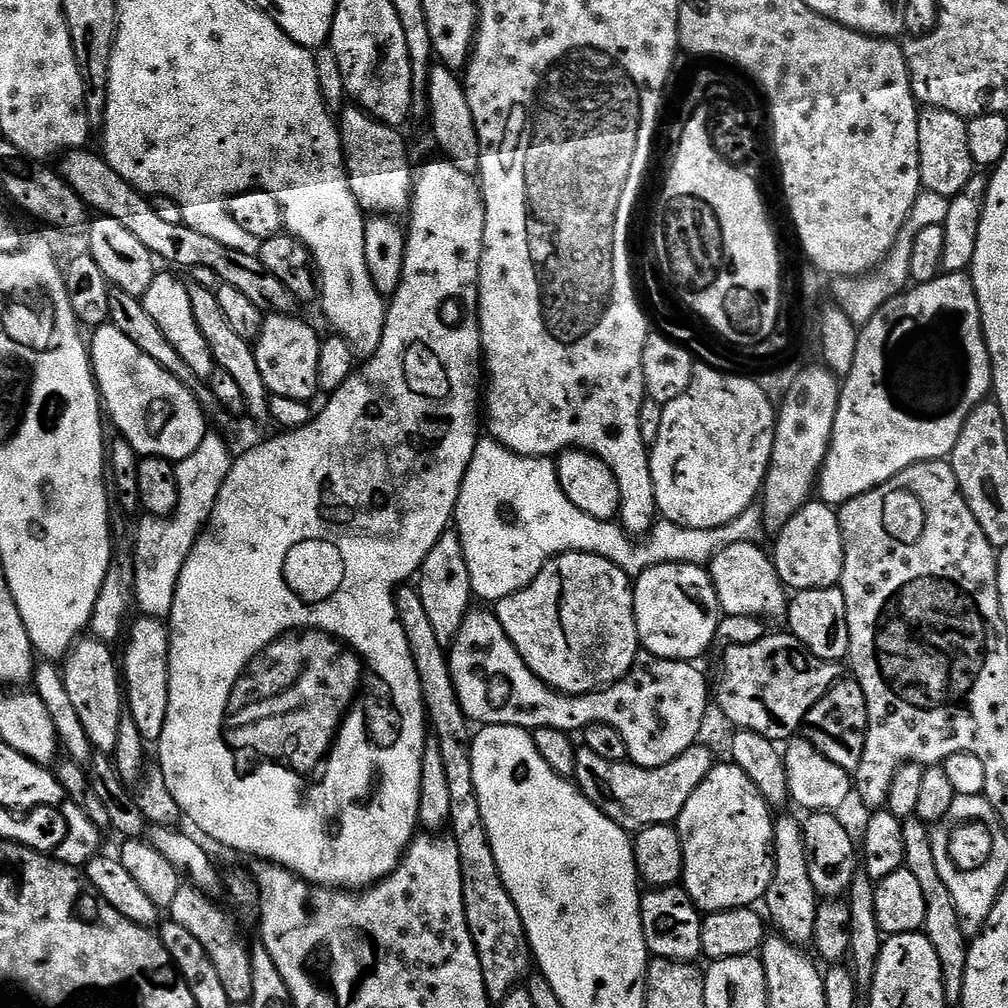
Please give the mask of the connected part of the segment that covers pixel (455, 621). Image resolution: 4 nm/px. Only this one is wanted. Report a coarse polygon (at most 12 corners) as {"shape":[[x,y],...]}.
{"shape":[[449,528],[418,573],[419,607],[443,642],[473,599],[459,533]]}

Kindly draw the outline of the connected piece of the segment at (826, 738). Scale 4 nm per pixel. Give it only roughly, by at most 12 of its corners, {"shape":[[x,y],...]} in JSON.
{"shape":[[854,679],[808,712],[806,739],[849,774],[863,760],[866,699]]}

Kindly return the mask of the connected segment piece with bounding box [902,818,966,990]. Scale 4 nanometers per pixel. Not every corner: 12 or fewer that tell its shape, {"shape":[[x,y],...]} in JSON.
{"shape":[[919,819],[903,825],[907,871],[920,879],[926,932],[949,989],[961,987],[966,939]]}

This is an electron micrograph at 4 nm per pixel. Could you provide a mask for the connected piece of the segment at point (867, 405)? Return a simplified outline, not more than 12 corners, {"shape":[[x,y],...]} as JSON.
{"shape":[[963,272],[859,329],[829,506],[951,457],[992,369]]}

